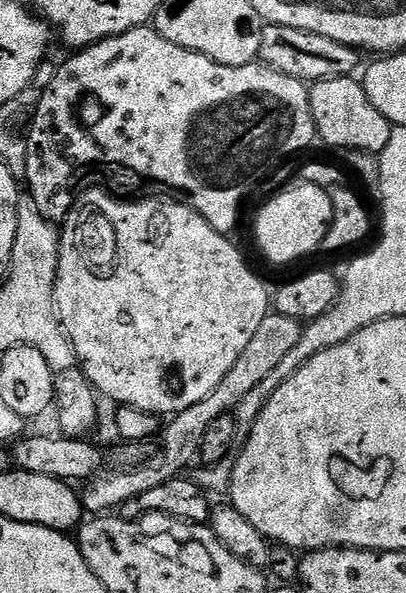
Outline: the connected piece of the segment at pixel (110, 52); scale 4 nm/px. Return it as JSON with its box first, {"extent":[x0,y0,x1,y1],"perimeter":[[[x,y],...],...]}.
{"extent":[25,26,316,234],"perimeter":[[[144,26],[134,28],[120,36],[110,36],[99,40],[88,48],[78,49],[62,65],[55,69],[53,82],[42,89],[37,103],[33,109],[33,115],[29,120],[29,127],[25,132],[27,142],[27,157],[25,158],[25,170],[27,179],[25,181],[26,191],[35,208],[49,221],[61,222],[69,215],[77,204],[77,194],[90,189],[92,186],[102,186],[106,191],[119,198],[135,198],[140,194],[162,194],[172,200],[178,200],[180,204],[189,206],[213,230],[224,234],[231,234],[235,223],[239,220],[239,207],[247,196],[247,191],[274,166],[278,160],[299,152],[311,144],[311,139],[316,139],[315,123],[311,113],[311,98],[306,83],[289,74],[281,74],[277,70],[267,67],[262,62],[246,64],[245,66],[221,66],[216,60],[205,58],[193,50],[185,50],[181,46],[173,46],[154,27]]]}

